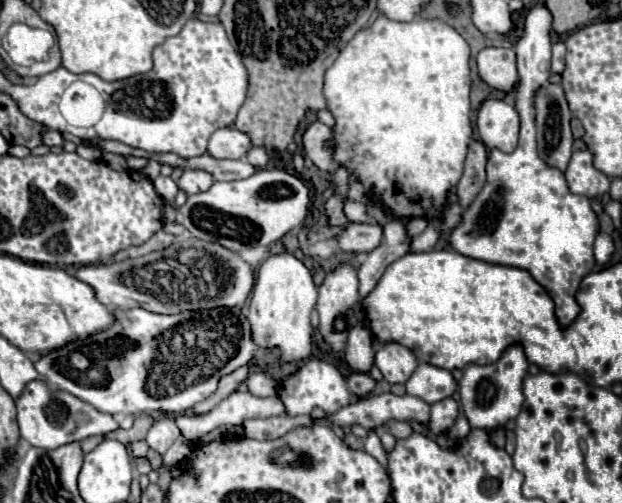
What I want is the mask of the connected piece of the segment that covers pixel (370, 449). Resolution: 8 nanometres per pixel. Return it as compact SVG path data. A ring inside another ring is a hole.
M372 430L370 434L368 434L368 438L366 438L366 446L364 446L364 450L368 452L368 454L372 454L384 468L386 468L386 464L388 464L388 458L386 458L386 452L384 452L384 448L382 448L382 444L380 444L380 438L378 438L378 434Z

